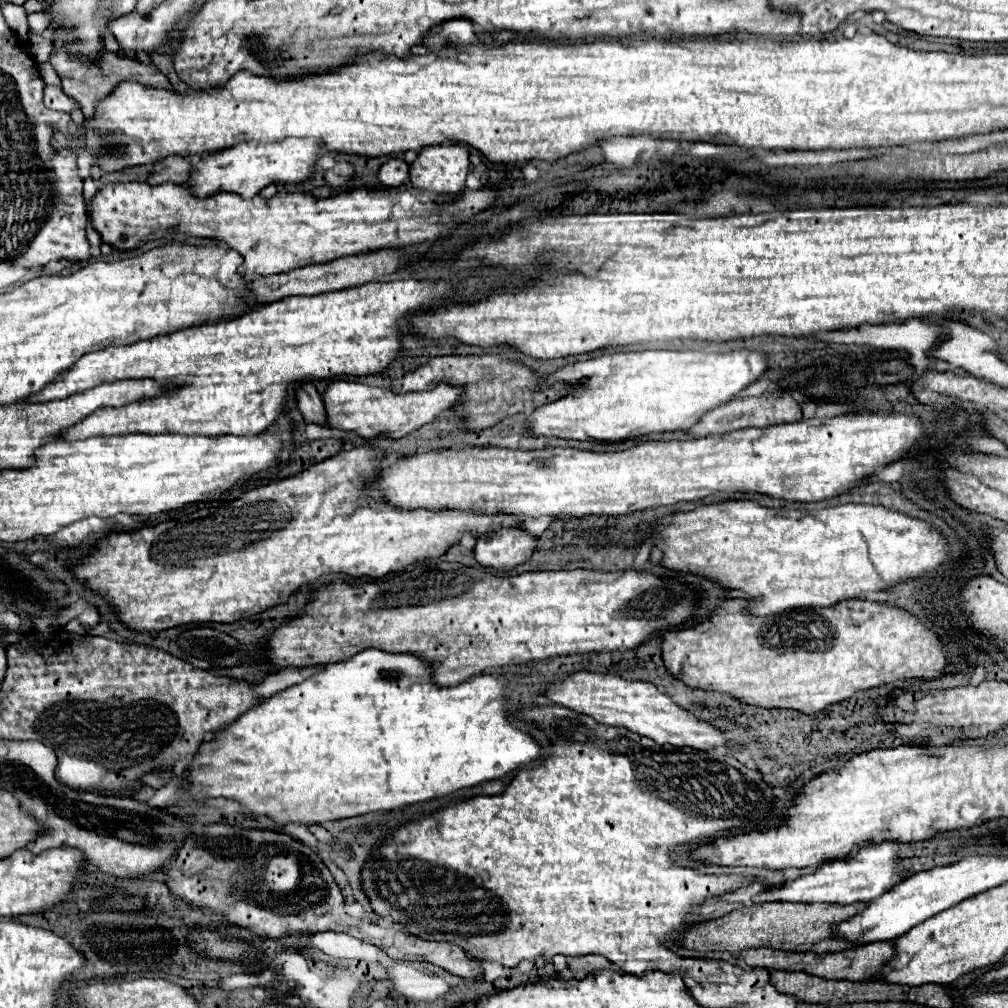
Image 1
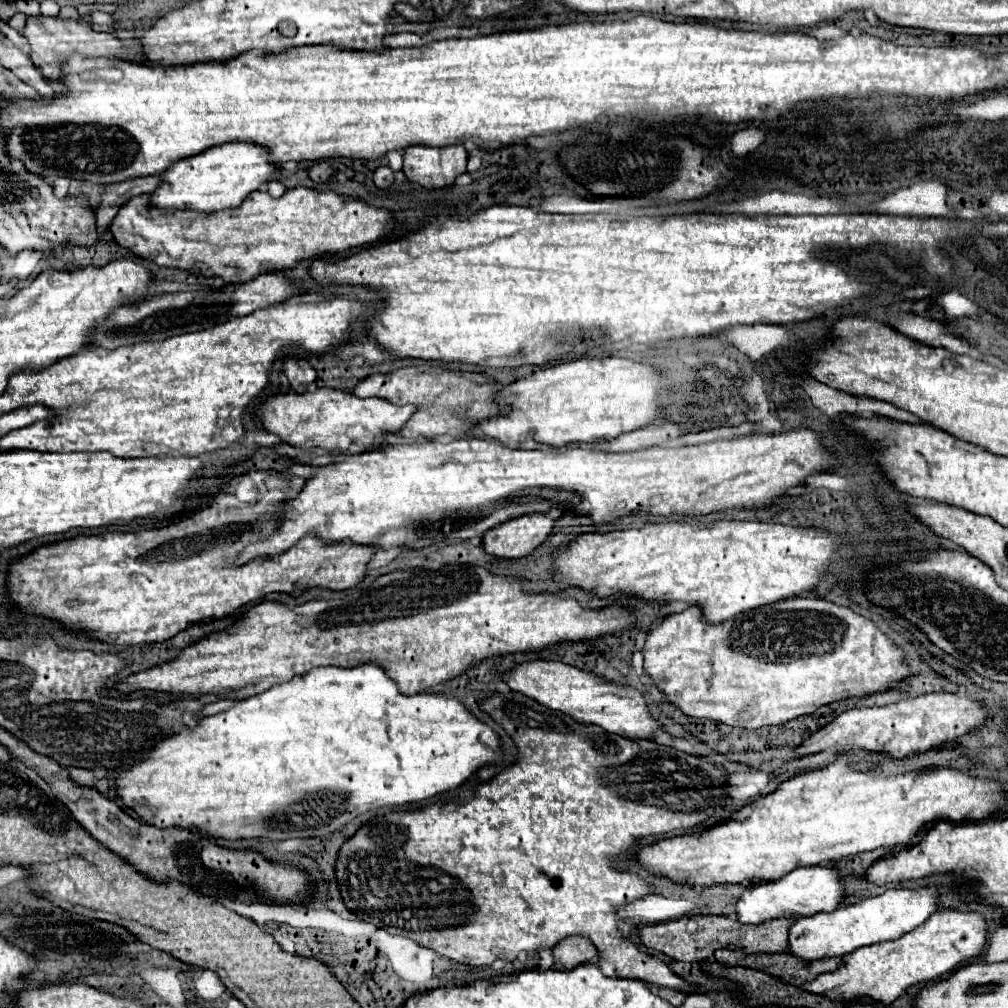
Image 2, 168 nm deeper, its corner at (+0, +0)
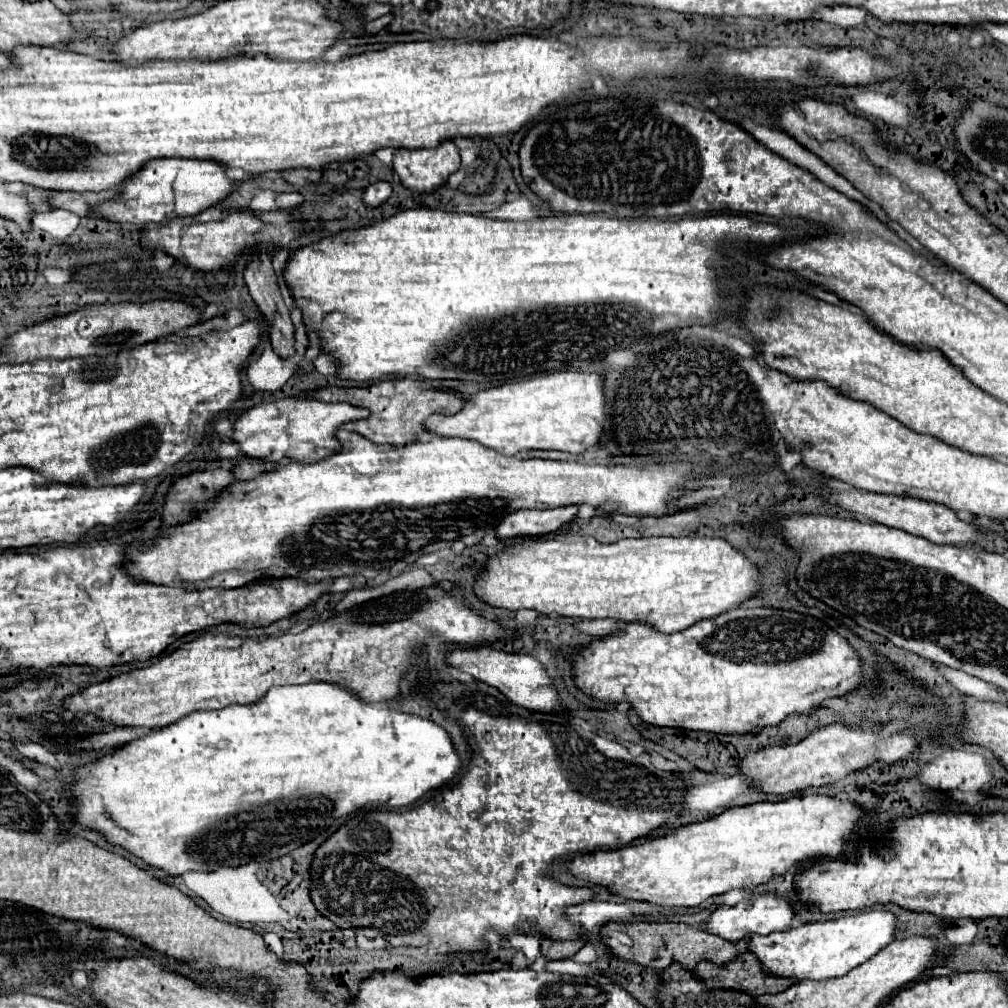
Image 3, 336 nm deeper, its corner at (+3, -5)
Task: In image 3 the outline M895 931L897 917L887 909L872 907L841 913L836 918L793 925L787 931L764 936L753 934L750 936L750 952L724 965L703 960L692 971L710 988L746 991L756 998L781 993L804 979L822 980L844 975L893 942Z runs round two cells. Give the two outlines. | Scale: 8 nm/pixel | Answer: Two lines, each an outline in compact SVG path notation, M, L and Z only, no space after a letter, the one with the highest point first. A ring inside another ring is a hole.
M872 907L856 912L841 913L836 918L792 926L787 931L770 935L750 936L749 949L766 967L768 973L792 977L799 982L804 979L830 979L844 975L853 967L879 953L895 940L897 917L891 911Z
M750 952L724 965L703 960L692 971L710 988L746 991L753 998L781 993L796 983L792 977L768 973L761 960Z

